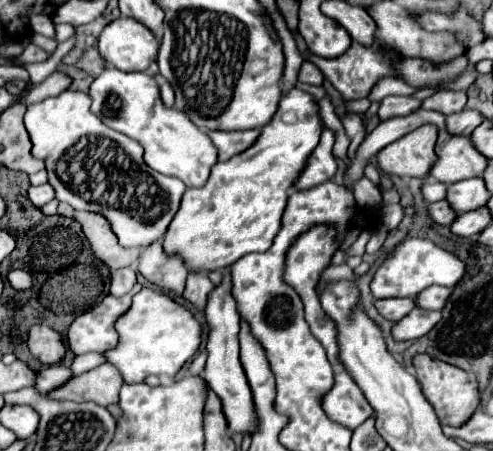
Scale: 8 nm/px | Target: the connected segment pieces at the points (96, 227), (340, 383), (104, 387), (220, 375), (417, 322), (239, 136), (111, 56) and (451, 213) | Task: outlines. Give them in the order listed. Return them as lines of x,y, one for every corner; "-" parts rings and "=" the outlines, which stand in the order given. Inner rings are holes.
60,203
58,213
60,215
66,215
66,217
74,217
82,225
82,231
86,233
94,255
100,261
104,261
110,269
130,267
130,263
136,263
138,261
142,249
136,249
136,247
124,249
116,241
116,235
112,233
112,227
108,225
108,219
106,217
100,217
100,213
76,211
68,203
=
344,369
334,373
334,387
322,397
322,409
332,421
350,429
356,429
374,413
360,387
=
104,363
88,373
82,373
74,379
70,379
60,389
48,393
54,399
68,399
68,401
94,401
98,405
112,405
118,403
120,387
124,385
124,379
120,377
120,371
=
224,271
222,283
208,293
206,303
206,321
210,325
208,335
208,363
204,369
204,379
208,381
210,389
220,397
224,415
228,419
230,431
246,431
252,433
256,427
256,409
252,405
252,391
248,389
248,381
244,369
240,365
240,345
238,345
238,331
240,331
240,315
236,313
236,301
232,301
232,281
230,271
=
414,307
404,319
394,323
392,335
398,341
408,341
408,339
420,339
426,335
436,323
440,321
440,311
428,311
=
248,129
248,131
208,131
208,137
212,139
214,147
218,149
218,161
228,161
232,155
242,153
256,141
260,135
260,129
=
118,17
100,35
100,55
120,71
146,71
156,59
160,39
144,23
=
442,199
442,201
438,201
438,203
432,203
432,205
430,205
430,215
432,215
432,219
434,219
436,223
440,223
440,225
450,225
450,223
456,219
456,211
448,205
446,199

